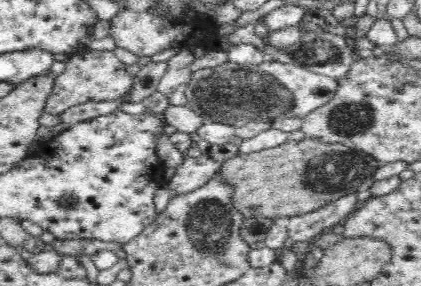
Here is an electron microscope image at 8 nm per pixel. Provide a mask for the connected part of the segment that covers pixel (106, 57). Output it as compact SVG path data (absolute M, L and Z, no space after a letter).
M87 50L77 56L68 55L65 72L54 76L52 93L46 100L44 112L60 115L65 109L79 103L124 97L133 82L133 76L130 76L125 68L126 65L117 59L113 51Z

